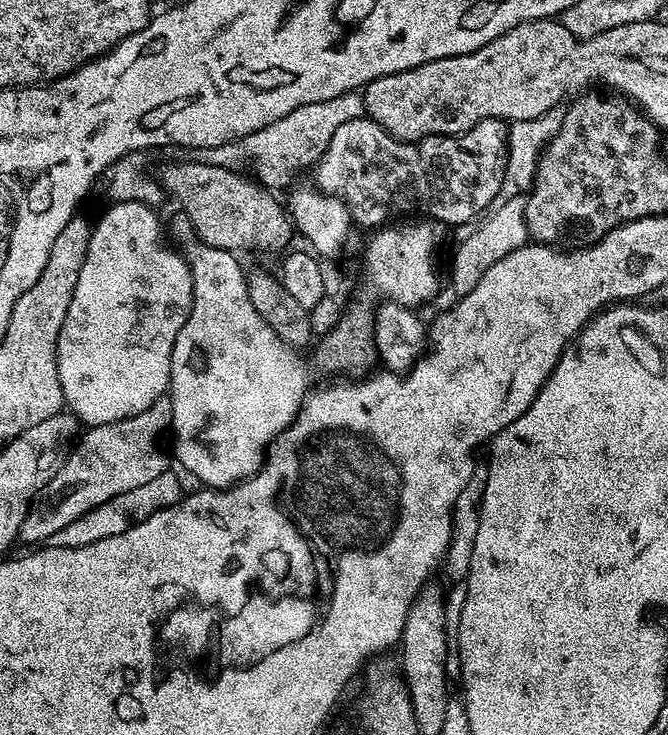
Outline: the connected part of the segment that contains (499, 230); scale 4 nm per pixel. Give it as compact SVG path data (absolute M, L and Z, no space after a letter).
M515 196L509 200L499 201L473 227L470 238L461 240L455 245L456 253L452 256L452 288L456 291L457 297L470 294L470 290L474 290L474 286L478 286L482 274L486 274L486 270L490 270L490 266L494 266L494 262L506 258L506 254L529 243L530 237L526 226L527 205L527 199L524 196Z

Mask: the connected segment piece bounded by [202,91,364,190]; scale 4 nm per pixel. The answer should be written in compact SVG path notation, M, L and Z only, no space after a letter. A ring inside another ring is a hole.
M359 91L338 94L338 98L330 98L326 102L310 102L310 106L298 106L298 110L290 110L286 118L278 118L278 122L270 122L270 126L262 126L262 130L254 130L254 134L246 134L241 140L232 140L217 148L203 149L202 160L206 164L233 170L242 170L249 164L265 188L287 189L288 182L299 168L311 169L322 158L338 126L363 116L364 97Z

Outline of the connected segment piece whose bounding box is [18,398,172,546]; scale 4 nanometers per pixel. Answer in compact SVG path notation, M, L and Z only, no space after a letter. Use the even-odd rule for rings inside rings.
M168 398L156 400L154 406L146 406L142 414L134 414L118 422L91 425L75 441L74 447L69 451L58 474L54 474L54 478L50 478L50 482L46 482L46 486L42 486L42 490L32 499L32 504L26 510L26 518L22 518L19 543L28 544L24 546L43 545L54 534L58 534L62 526L70 526L74 518L82 518L82 514L94 510L94 506L102 506L102 502L110 502L110 498L118 498L118 494L126 494L126 490L135 490L137 486L158 478L158 474L169 471L170 456L166 451L166 441L171 431L172 402Z

